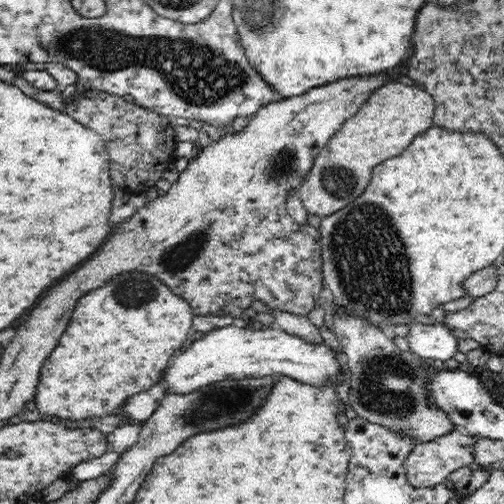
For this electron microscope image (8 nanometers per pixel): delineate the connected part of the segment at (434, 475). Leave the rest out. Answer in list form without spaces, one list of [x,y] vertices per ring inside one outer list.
[[[454,429],[449,433],[429,440],[426,444],[418,442],[406,460],[407,477],[410,479],[411,485],[415,487],[433,487],[440,484],[440,482],[444,482],[451,472],[462,468],[462,466],[474,467],[473,447],[475,442],[476,437],[473,435],[462,434],[462,432]]]

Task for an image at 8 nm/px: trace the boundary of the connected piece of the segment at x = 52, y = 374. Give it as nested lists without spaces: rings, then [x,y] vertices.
[[[132,271],[114,276],[108,286],[88,292],[76,304],[66,332],[50,358],[45,359],[41,366],[33,398],[37,411],[64,420],[87,422],[88,418],[99,420],[102,416],[120,415],[130,396],[152,388],[160,380],[162,372],[168,368],[168,360],[188,338],[186,336],[194,318],[192,308],[184,298],[174,296],[164,284],[160,284],[160,280],[149,274]]]

